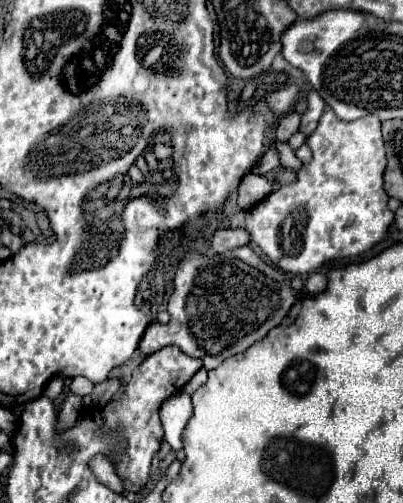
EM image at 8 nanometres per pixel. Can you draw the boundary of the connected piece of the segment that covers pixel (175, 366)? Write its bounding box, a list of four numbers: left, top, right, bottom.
[104,346,202,484]

